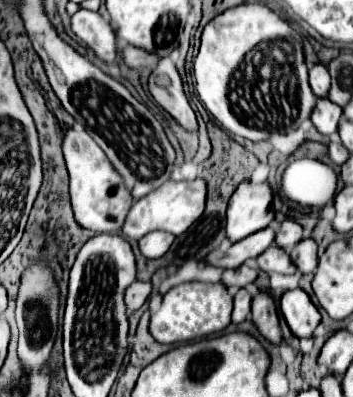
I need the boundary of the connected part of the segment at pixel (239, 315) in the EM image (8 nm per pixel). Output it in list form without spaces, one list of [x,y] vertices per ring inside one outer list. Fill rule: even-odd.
[[[238,289],[234,293],[234,311],[232,311],[232,323],[242,323],[250,315],[250,303],[252,295],[250,289]]]

